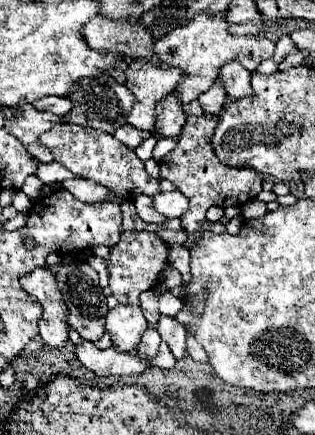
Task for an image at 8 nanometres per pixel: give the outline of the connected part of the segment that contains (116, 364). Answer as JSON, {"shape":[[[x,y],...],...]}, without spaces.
{"shape":[[[83,342],[83,346],[75,346],[75,352],[77,352],[77,358],[99,376],[109,376],[109,374],[131,376],[151,368],[147,360],[141,360],[133,352],[121,352],[117,346],[99,350],[95,344]]]}

